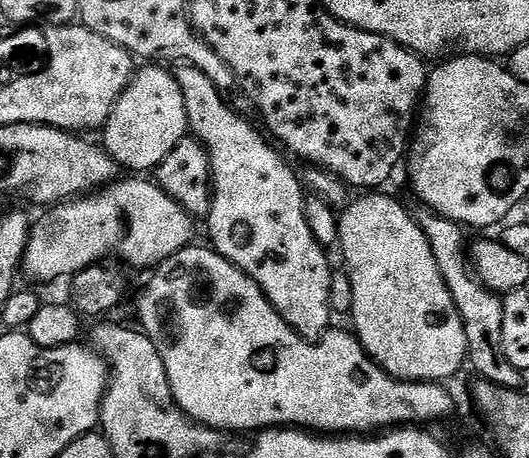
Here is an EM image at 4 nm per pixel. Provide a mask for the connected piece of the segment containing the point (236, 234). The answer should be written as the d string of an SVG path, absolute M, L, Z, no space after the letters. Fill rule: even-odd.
M183 65L174 70L174 75L181 87L181 95L185 95L190 132L196 141L207 148L211 160L211 214L205 218L205 225L211 232L210 244L216 253L249 275L257 287L261 287L269 303L273 303L275 310L283 316L285 323L293 327L293 331L300 333L307 341L318 342L333 325L333 266L327 262L328 250L319 245L306 222L305 189L300 174L298 177L291 170L290 163L286 161L288 158L270 140L267 142L241 114L234 113L227 106L228 98L213 87L213 83L209 83L208 77L201 75L199 69Z

